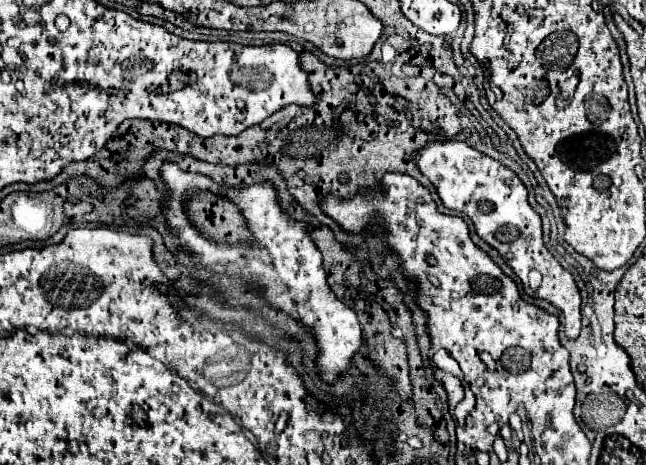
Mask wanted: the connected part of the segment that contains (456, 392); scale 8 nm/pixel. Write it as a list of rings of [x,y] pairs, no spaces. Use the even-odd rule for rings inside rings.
[[[433,372],[433,376],[435,376],[437,382],[443,384],[445,392],[449,396],[449,408],[455,408],[457,402],[461,402],[461,398],[463,398],[463,386],[461,386],[461,382],[455,376],[449,376],[445,372]]]

